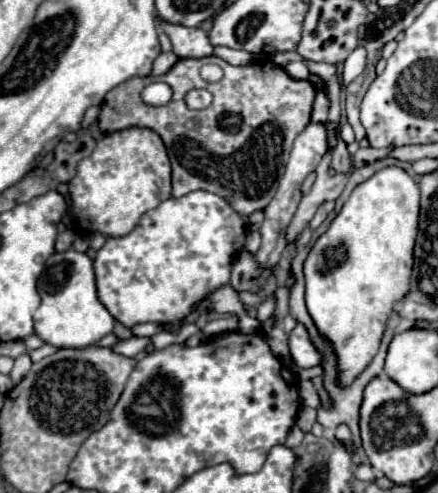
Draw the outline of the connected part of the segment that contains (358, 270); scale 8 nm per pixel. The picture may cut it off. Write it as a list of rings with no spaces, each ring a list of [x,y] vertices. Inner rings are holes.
[[[386,166],[354,188],[340,214],[332,220],[328,232],[316,240],[314,248],[306,258],[306,306],[316,328],[334,344],[340,364],[342,386],[348,386],[370,364],[370,360],[378,352],[394,304],[408,294],[412,250],[418,230],[418,212],[420,188],[414,178],[398,166]]]

